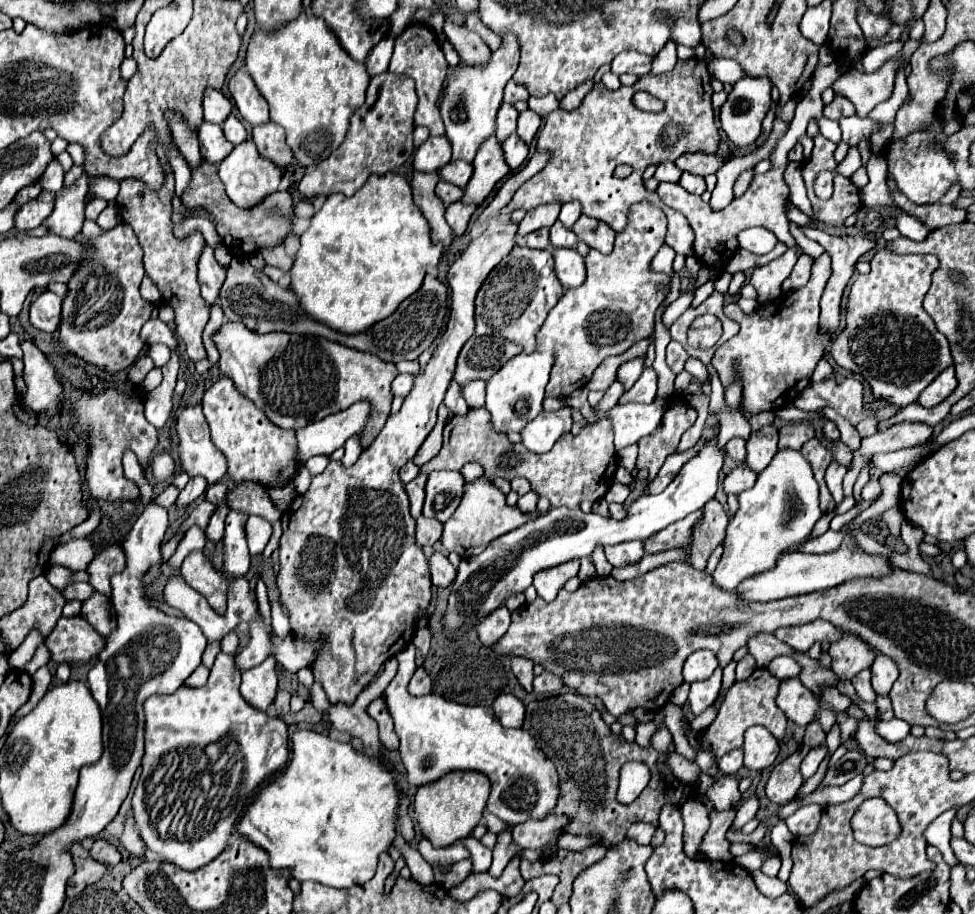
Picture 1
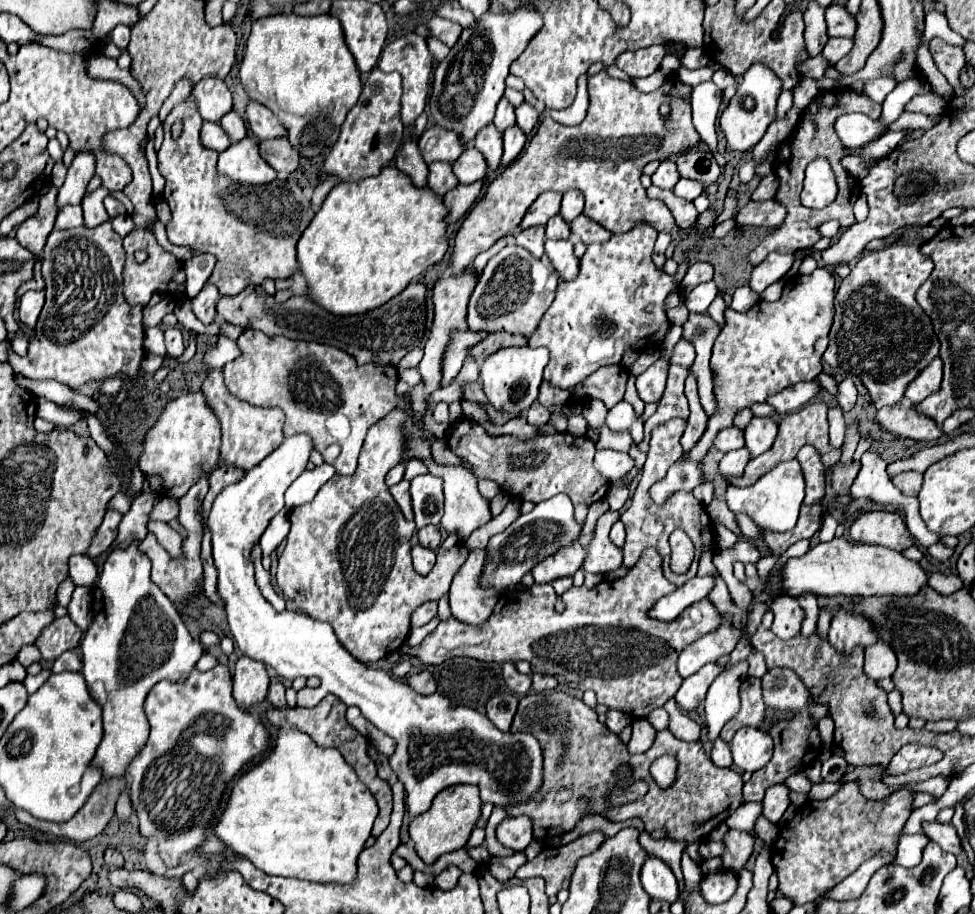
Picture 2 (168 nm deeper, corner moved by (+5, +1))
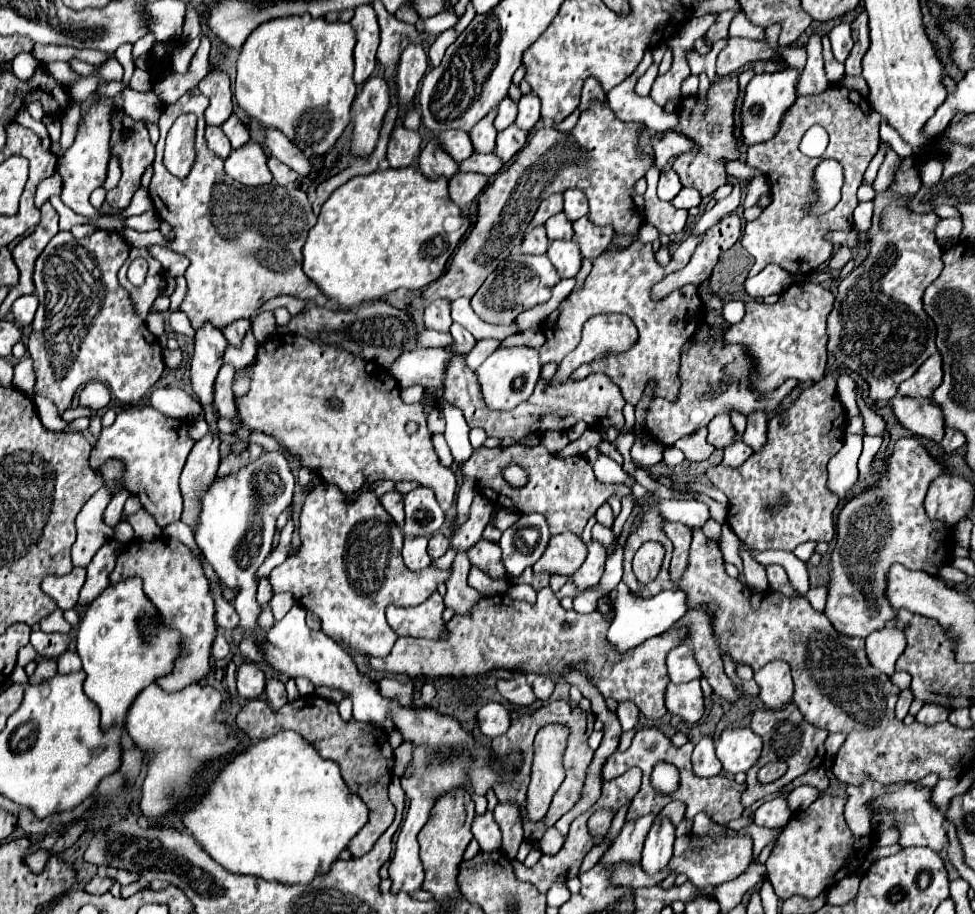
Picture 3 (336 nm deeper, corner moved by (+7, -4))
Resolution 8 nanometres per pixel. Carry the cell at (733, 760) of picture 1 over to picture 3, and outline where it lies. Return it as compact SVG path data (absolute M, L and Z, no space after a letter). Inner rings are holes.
M703 737L693 751L693 771L699 777L715 777L721 773L721 763L715 757L715 745L711 737Z

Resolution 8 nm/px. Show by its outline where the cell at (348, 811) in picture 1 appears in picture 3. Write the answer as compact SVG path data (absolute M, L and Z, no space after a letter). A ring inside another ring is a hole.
M281 731L269 739L263 739L259 743L255 743L253 747L245 749L245 751L239 751L211 781L211 785L207 787L207 791L203 793L201 801L187 807L183 813L181 813L181 821L183 825L191 831L191 835L197 839L197 843L201 845L201 849L205 853L209 853L209 857L213 857L219 865L223 865L229 873L241 873L241 875L253 875L253 877L261 877L265 881L281 881L285 885L295 885L295 883L305 883L305 881L311 881L313 877L317 877L317 873L327 873L329 871L329 865L333 861L337 861L339 853L347 847L347 843L353 839L353 835L357 833L357 829L361 829L361 825L365 825L367 821L367 815L369 815L369 809L365 809L365 803L349 791L349 787L345 785L339 769L337 769L337 763L333 761L325 761L321 757L317 757L317 751L303 741L301 735L293 733L293 731Z

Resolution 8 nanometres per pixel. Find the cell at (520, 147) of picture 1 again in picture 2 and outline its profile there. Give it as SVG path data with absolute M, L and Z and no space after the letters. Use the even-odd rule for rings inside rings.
M517 126L507 128L507 132L503 132L503 158L501 158L501 164L509 166L521 154L525 142L527 142L527 136Z

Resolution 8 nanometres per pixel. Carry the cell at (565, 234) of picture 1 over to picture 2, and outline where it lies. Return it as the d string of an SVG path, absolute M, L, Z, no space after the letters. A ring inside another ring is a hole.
M553 216L549 222L547 222L547 238L549 240L565 240L569 238L569 224L561 218L561 216Z

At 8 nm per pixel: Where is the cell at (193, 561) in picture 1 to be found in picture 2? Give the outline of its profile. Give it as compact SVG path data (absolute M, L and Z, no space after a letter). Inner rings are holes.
M151 522L147 524L149 532L153 532L159 540L159 544L173 556L173 558L183 558L183 538L179 536L177 530L173 530L167 522Z

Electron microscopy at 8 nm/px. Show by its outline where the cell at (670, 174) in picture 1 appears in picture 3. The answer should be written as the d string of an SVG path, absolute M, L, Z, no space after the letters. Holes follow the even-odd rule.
M663 171L661 173L659 185L657 185L657 195L659 195L661 201L671 201L681 189L683 189L683 185L679 183L677 173L673 173L673 171Z

